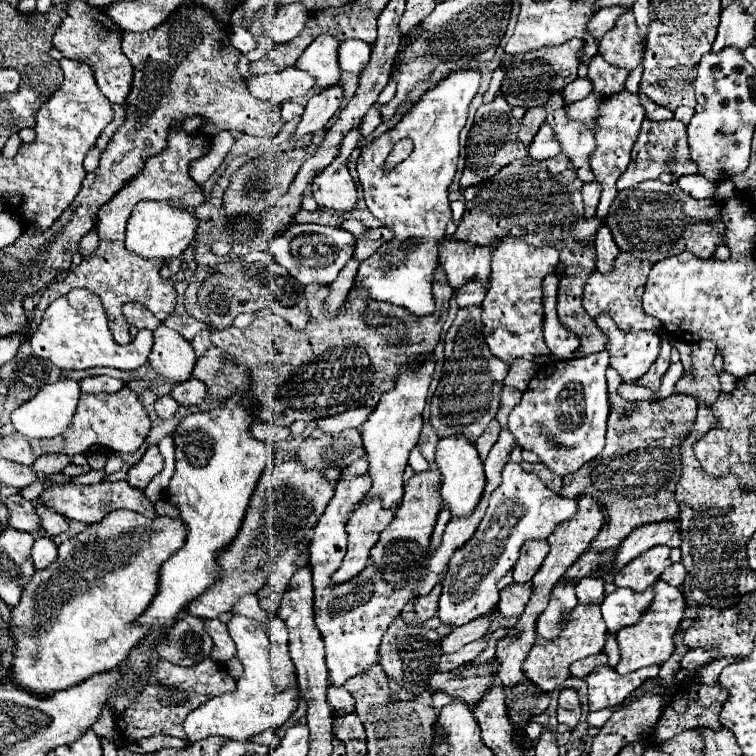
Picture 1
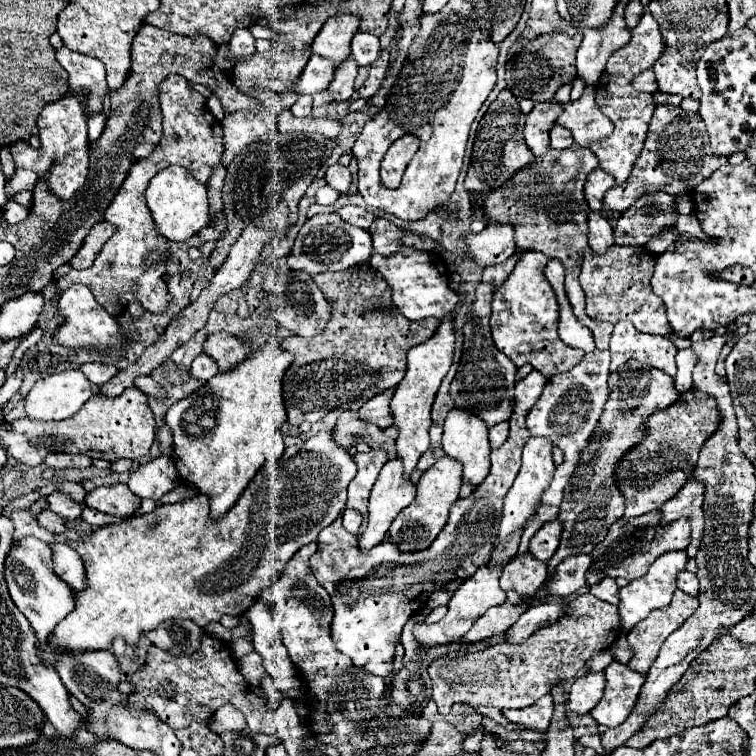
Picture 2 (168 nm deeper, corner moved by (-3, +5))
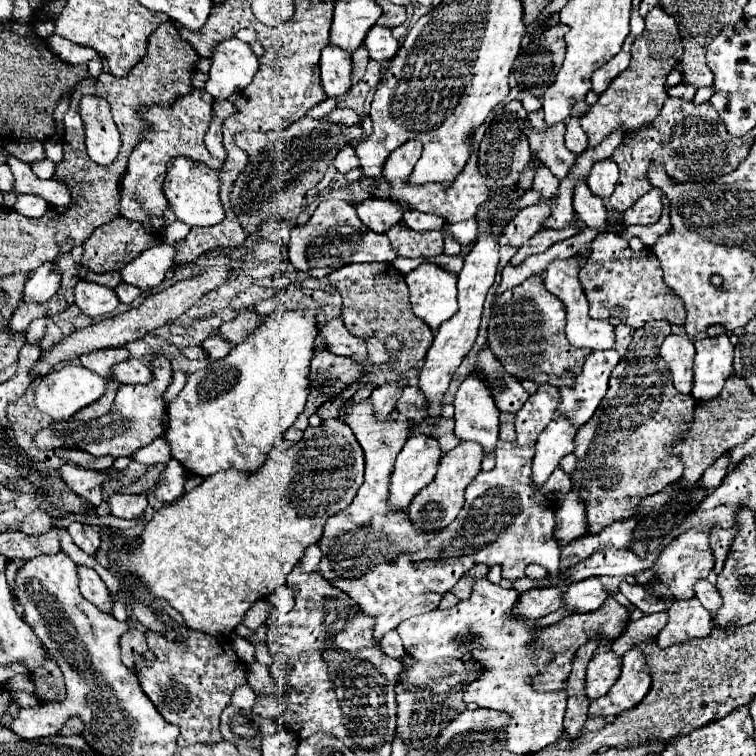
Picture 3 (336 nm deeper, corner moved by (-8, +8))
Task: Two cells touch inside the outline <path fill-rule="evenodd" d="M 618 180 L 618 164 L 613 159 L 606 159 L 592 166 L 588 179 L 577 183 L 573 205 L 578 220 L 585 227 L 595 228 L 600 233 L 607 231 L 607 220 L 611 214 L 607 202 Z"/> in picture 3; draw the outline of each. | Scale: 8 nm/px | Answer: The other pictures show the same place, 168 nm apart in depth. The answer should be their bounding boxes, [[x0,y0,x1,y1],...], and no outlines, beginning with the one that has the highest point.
[[587,159,619,202],[574,181,611,232]]

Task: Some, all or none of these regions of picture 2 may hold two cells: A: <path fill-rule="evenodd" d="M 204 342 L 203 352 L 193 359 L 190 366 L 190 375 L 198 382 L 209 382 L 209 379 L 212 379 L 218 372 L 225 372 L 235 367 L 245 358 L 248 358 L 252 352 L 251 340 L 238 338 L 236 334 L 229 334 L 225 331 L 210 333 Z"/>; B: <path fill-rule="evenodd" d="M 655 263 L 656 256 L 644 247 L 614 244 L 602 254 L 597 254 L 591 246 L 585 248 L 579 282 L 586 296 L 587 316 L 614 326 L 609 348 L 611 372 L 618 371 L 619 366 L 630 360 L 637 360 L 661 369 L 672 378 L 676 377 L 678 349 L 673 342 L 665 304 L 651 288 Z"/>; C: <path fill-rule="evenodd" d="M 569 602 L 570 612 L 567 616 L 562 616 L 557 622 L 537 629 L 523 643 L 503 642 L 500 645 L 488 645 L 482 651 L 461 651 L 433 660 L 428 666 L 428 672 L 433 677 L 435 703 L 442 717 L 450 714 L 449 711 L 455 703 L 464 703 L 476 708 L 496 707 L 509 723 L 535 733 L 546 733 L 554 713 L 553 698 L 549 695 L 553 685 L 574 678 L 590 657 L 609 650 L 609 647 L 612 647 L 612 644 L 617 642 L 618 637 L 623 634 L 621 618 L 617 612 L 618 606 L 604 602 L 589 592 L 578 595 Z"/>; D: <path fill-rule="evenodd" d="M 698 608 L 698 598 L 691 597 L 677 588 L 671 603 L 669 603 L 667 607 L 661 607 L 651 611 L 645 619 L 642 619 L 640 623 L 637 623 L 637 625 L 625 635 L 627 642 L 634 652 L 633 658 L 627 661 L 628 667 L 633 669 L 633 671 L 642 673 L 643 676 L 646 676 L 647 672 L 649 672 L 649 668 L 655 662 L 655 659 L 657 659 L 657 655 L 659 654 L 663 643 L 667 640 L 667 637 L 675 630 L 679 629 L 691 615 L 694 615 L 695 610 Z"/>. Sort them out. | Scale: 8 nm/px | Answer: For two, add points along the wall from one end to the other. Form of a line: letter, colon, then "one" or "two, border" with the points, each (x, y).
A: two, border (203, 352), (215, 361), (219, 371)
B: two, border (614, 326), (623, 319), (628, 320), (642, 332), (671, 335)
C: two, border (548, 695), (544, 695), (532, 704), (521, 708), (503, 707), (500, 710)
D: one

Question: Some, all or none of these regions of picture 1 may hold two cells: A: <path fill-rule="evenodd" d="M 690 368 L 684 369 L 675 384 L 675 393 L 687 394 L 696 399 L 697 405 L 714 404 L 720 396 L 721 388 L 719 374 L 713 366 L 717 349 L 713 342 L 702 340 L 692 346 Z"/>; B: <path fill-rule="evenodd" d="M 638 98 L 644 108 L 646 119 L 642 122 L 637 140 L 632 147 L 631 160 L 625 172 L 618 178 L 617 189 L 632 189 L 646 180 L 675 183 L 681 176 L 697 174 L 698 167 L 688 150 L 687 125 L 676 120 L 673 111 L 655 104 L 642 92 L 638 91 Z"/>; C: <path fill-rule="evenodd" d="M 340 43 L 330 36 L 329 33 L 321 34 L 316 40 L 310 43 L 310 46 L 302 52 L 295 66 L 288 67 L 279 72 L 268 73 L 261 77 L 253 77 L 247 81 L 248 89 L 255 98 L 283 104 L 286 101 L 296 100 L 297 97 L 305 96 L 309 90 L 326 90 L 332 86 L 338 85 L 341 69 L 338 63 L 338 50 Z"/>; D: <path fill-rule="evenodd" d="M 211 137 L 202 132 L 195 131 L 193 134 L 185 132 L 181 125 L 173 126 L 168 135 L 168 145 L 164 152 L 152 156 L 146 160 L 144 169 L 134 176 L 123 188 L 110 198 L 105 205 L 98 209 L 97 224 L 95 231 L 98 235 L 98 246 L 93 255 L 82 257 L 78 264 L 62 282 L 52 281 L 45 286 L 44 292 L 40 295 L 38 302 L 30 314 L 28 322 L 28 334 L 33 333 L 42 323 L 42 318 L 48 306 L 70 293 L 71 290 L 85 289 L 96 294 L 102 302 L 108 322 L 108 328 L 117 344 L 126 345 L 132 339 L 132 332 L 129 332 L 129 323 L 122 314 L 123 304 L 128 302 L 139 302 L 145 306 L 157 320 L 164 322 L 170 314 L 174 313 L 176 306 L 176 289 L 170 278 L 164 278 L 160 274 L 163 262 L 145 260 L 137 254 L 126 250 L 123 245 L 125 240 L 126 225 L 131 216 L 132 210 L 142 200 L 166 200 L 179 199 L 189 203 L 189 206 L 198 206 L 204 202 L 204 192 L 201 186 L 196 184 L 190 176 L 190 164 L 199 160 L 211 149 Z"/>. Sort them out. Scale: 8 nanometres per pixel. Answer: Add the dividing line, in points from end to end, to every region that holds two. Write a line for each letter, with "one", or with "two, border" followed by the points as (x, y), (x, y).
A: one
B: two, border (673, 118), (662, 120), (646, 119)
C: two, border (294, 66), (308, 74), (313, 79), (315, 87)
D: one

